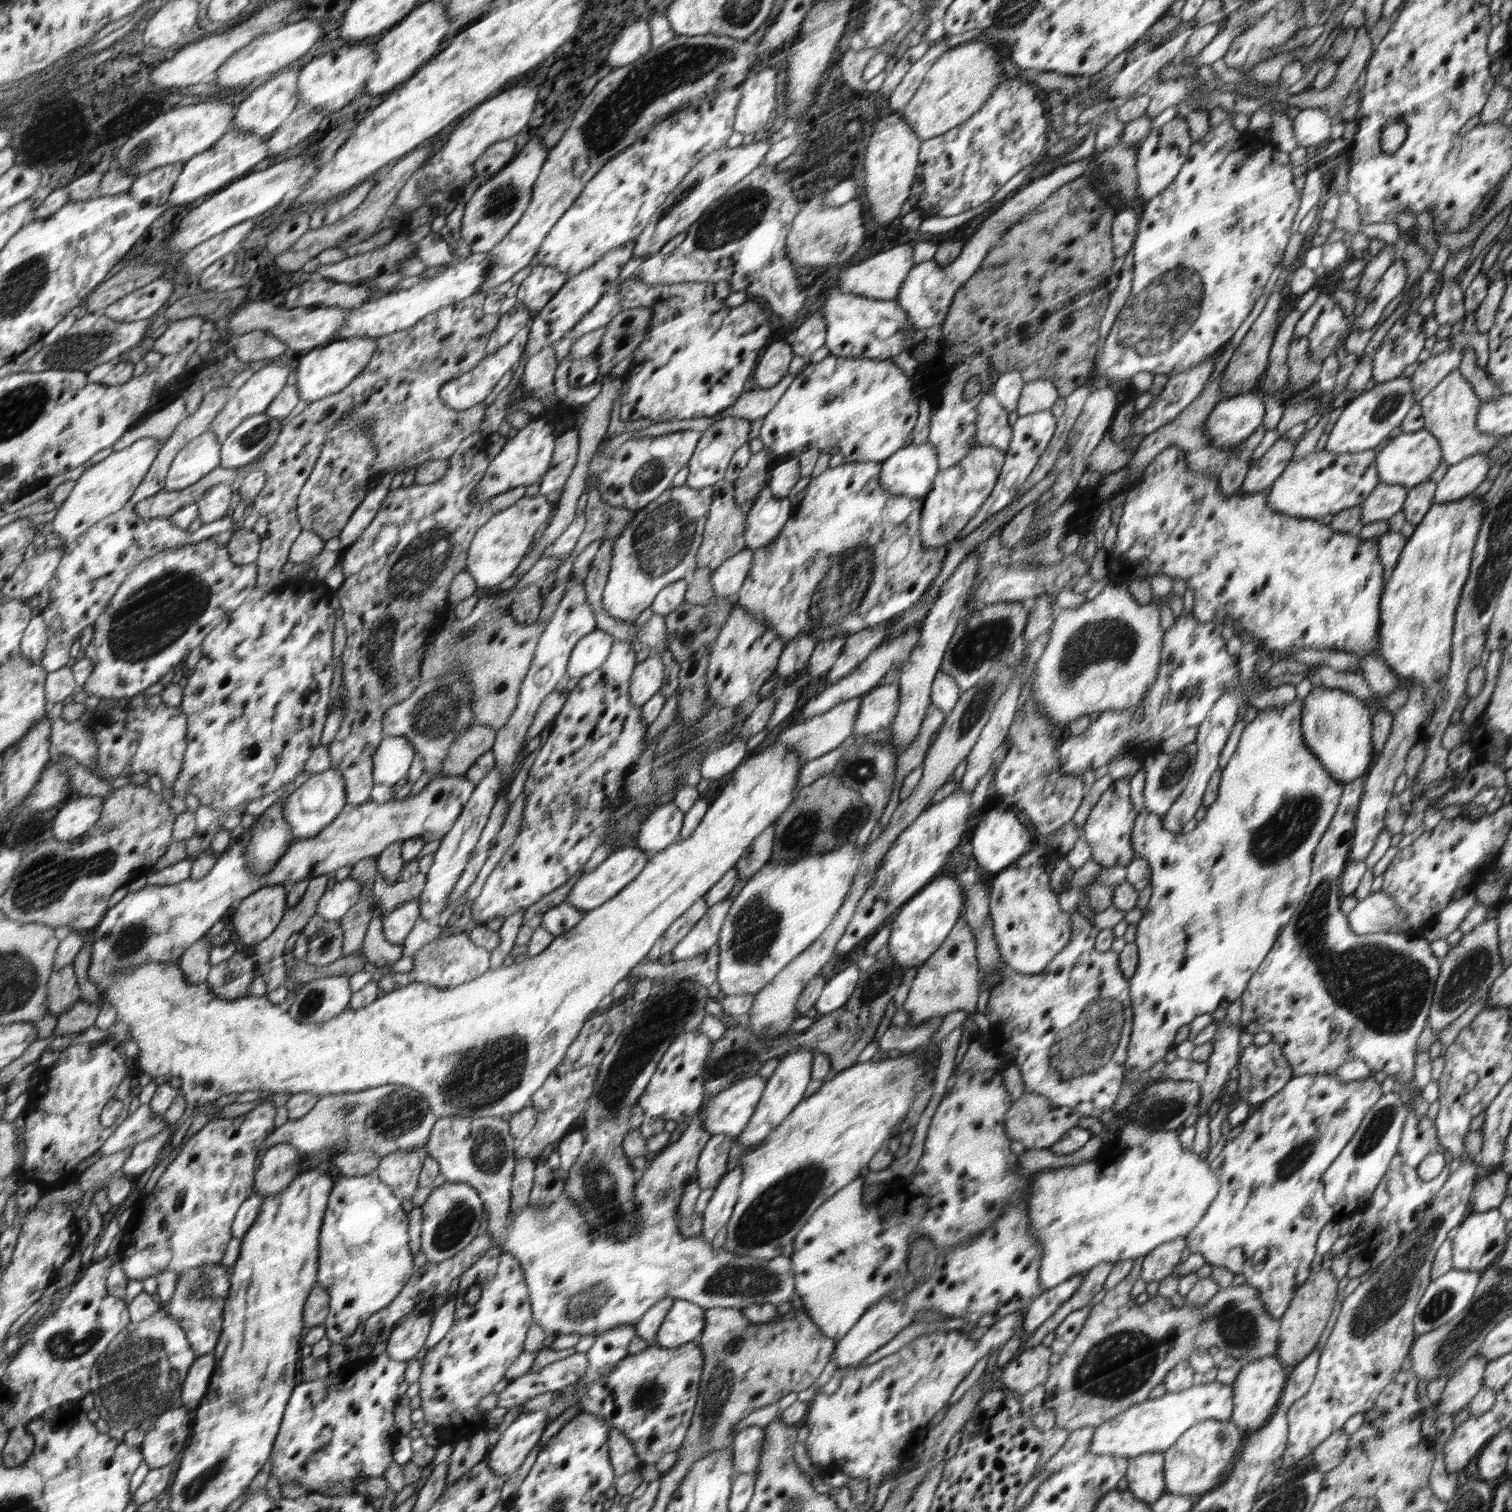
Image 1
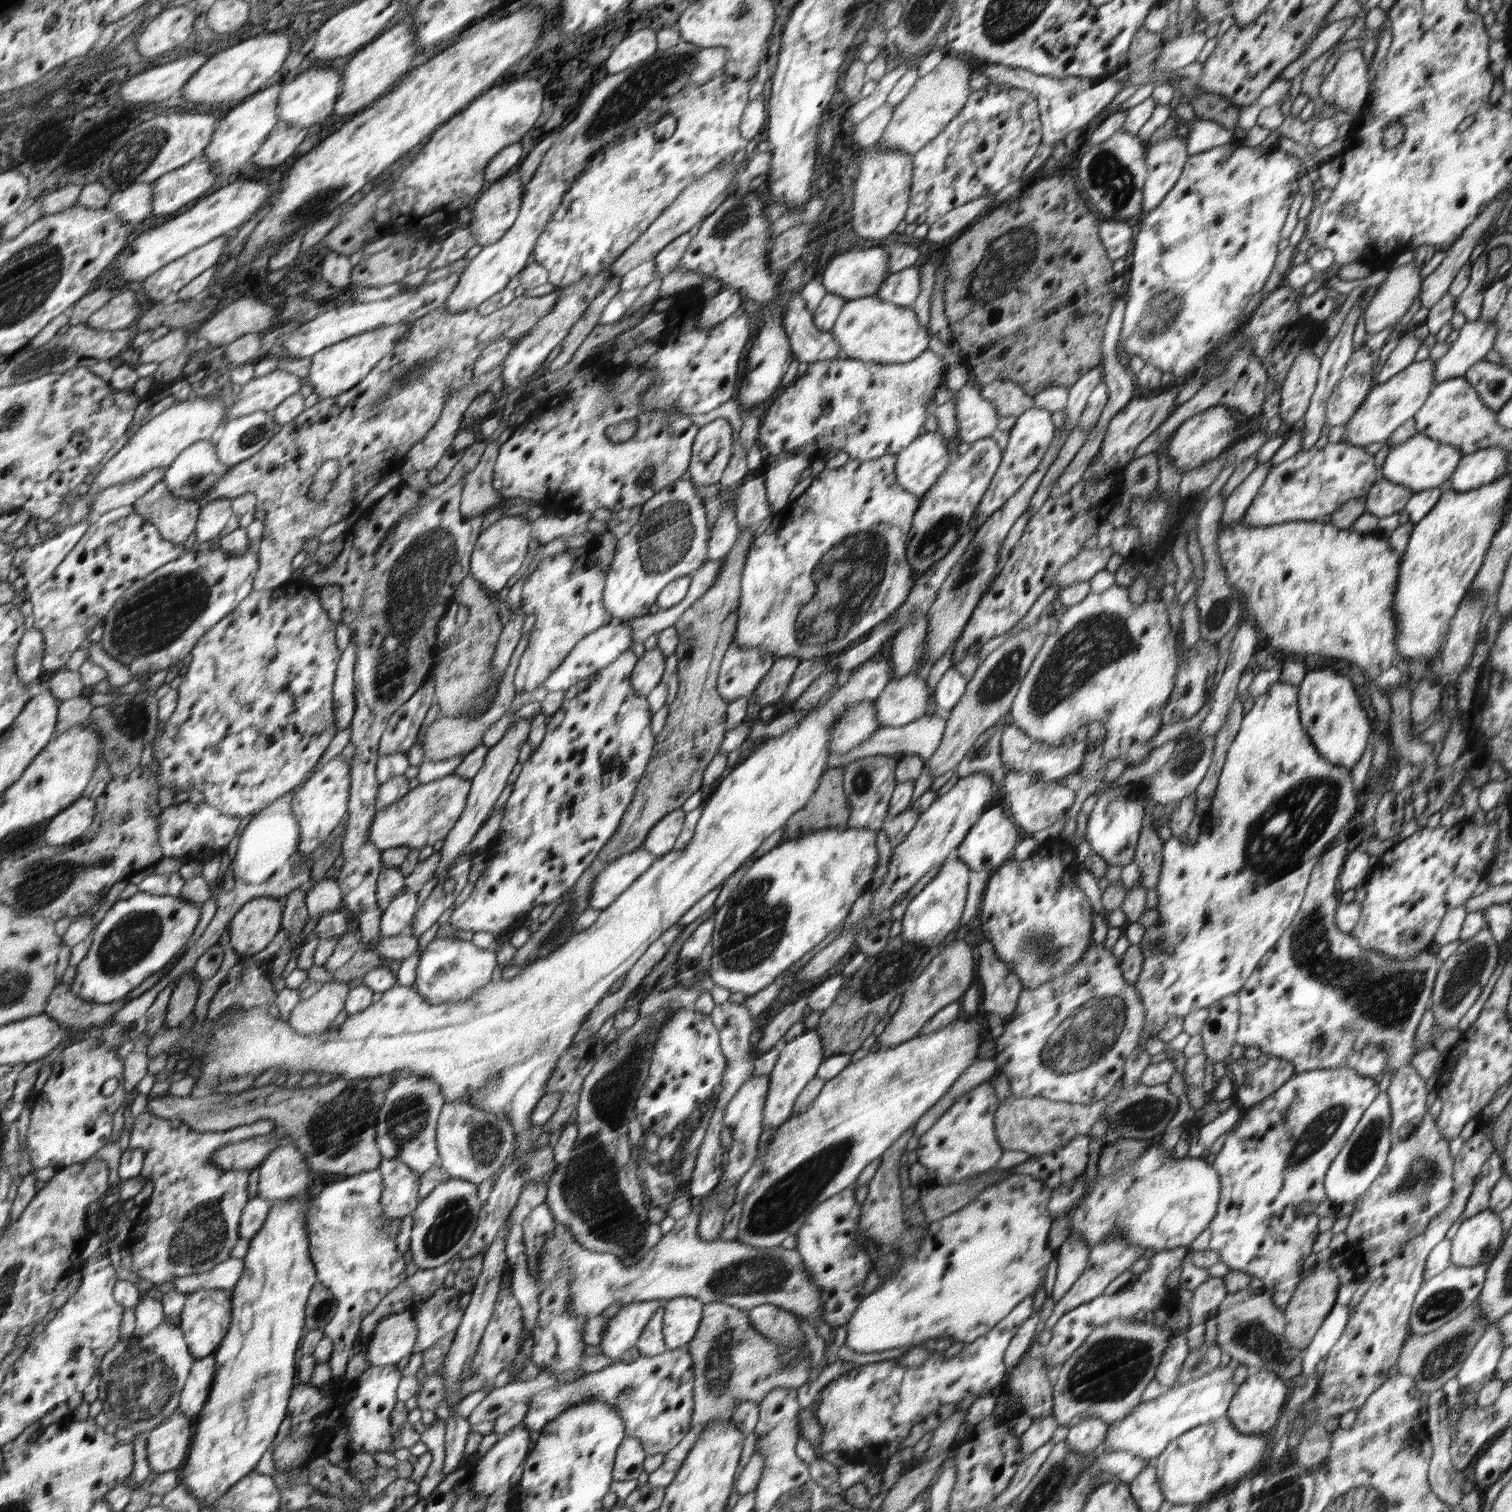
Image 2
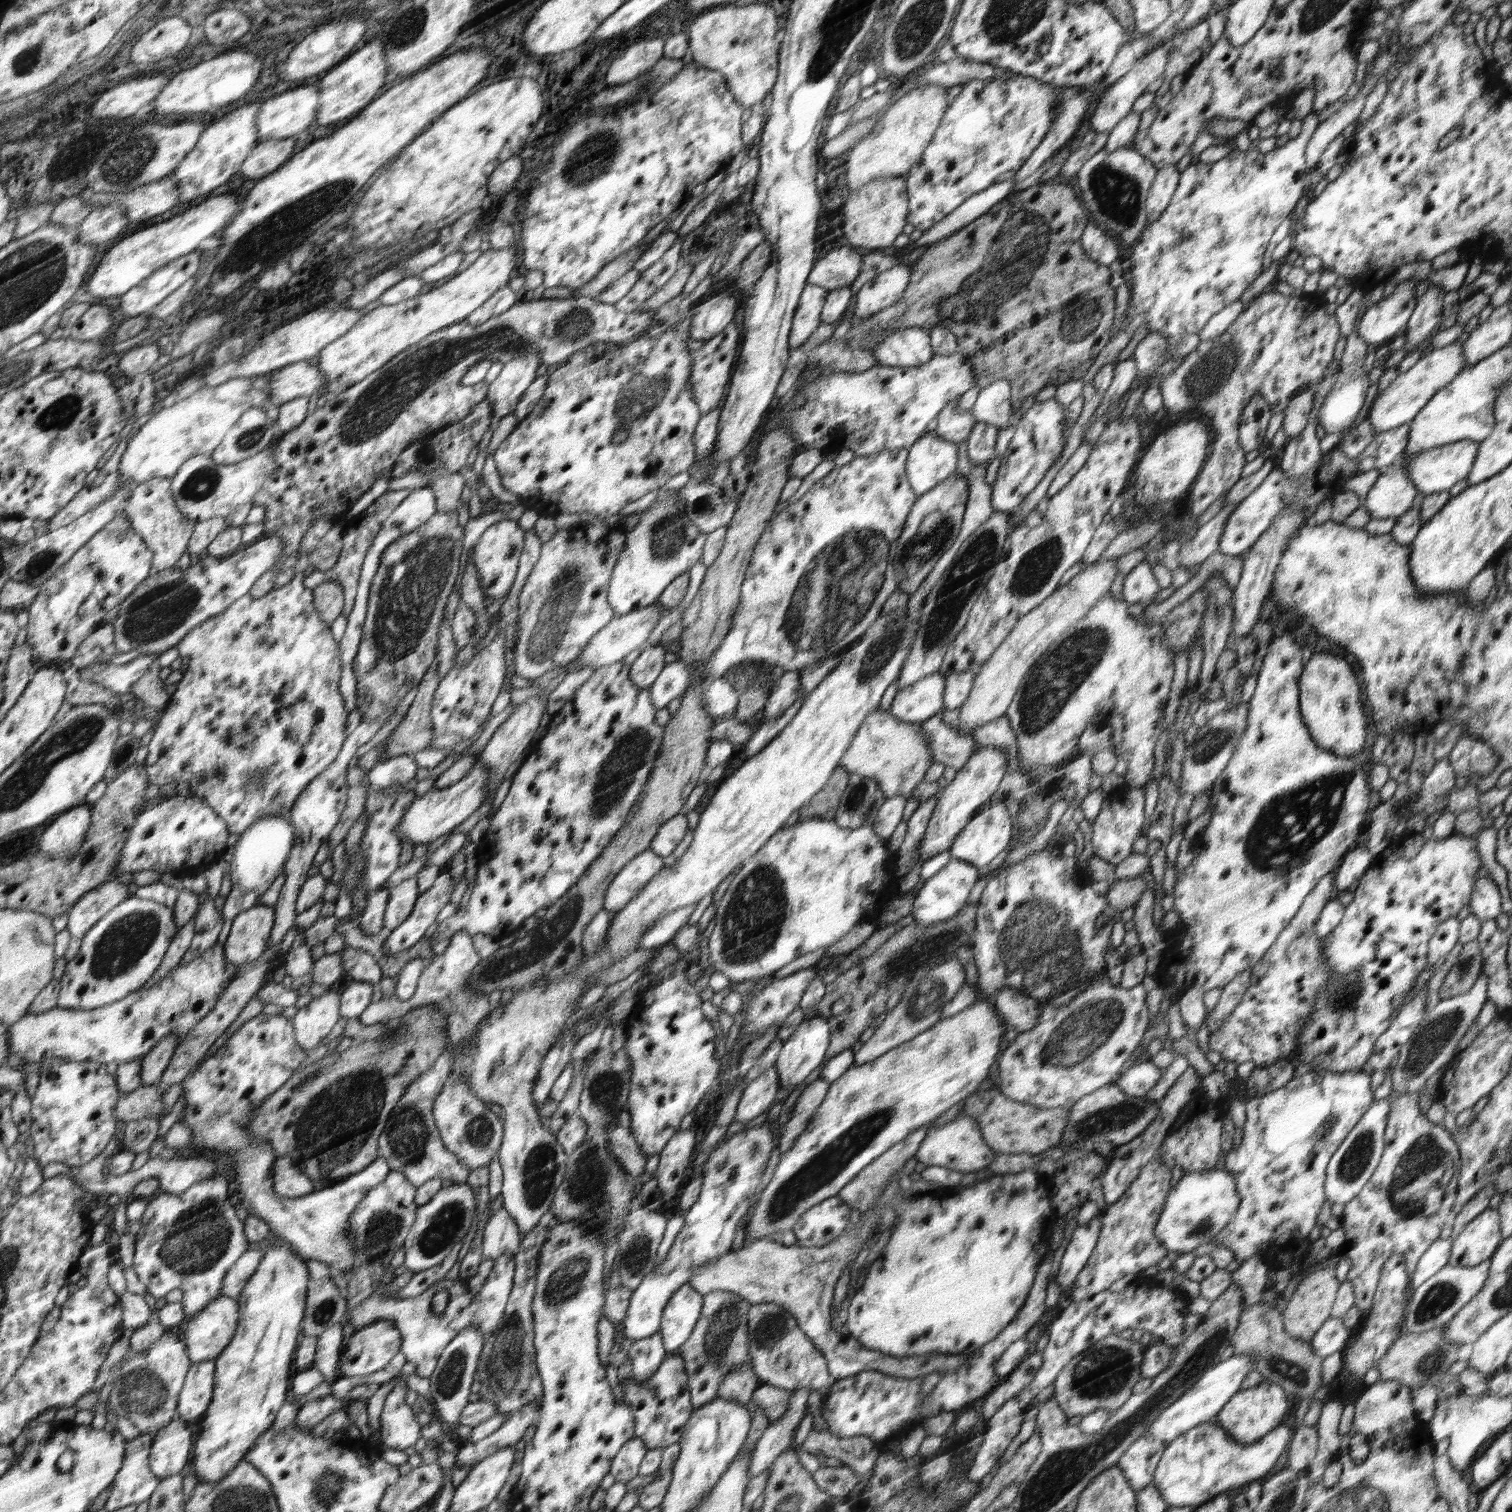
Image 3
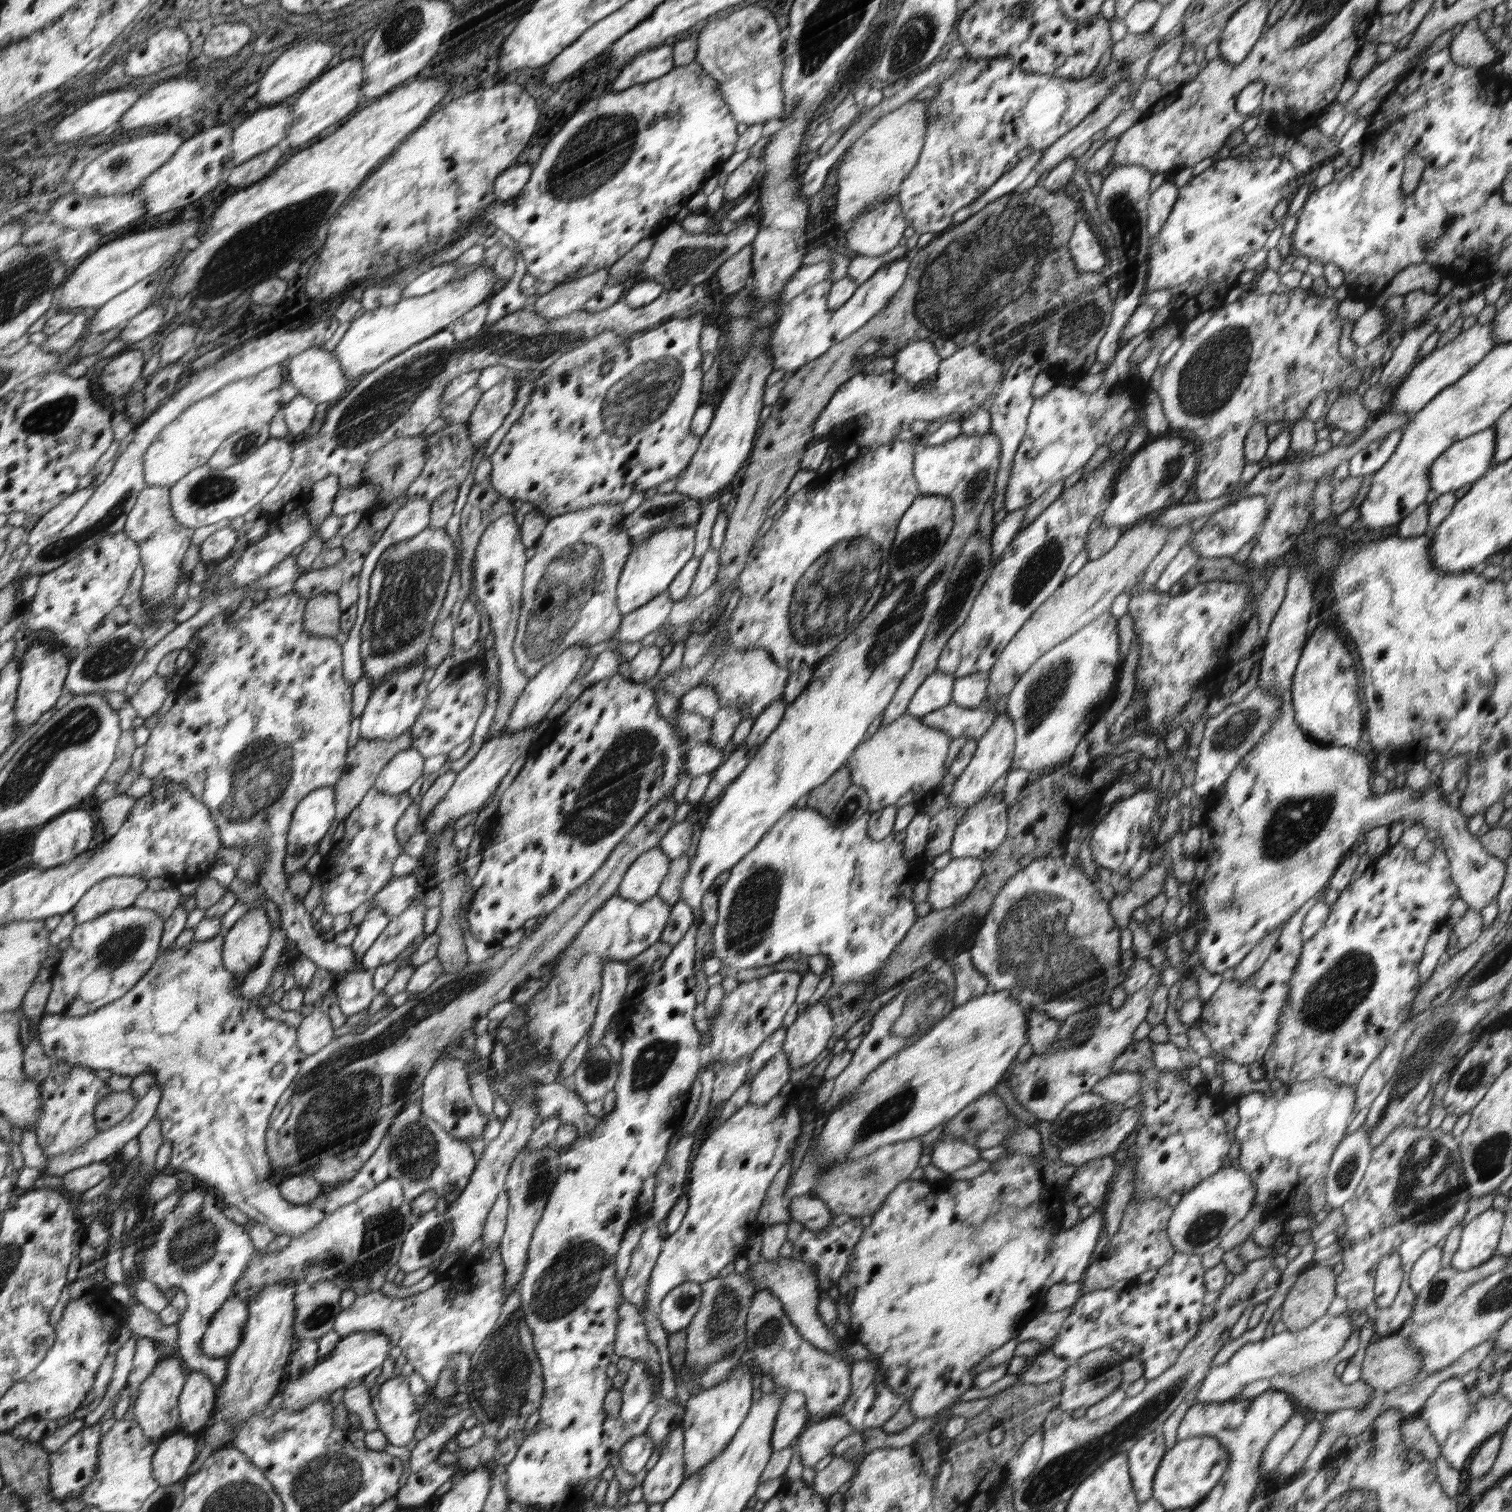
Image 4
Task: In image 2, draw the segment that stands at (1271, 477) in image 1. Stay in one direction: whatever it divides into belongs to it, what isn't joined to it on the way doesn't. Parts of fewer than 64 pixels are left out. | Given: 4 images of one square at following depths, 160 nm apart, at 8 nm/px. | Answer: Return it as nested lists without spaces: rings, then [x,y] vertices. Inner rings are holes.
[[[1270,461],[1258,464],[1252,473],[1225,500],[1224,512],[1219,520],[1221,526],[1230,527],[1241,522],[1246,509],[1252,504],[1253,498],[1259,492],[1260,486],[1263,485],[1264,479],[1272,468]]]

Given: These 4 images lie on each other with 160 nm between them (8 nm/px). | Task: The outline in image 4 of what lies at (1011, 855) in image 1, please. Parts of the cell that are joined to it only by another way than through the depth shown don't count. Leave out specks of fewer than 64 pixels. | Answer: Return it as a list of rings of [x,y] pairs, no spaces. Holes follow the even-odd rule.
[[[997,793],[978,801],[968,812],[960,818],[960,822],[953,835],[949,853],[952,858],[985,858],[990,856],[998,846],[1004,843],[1007,834],[1007,808],[1004,803],[1004,794]]]

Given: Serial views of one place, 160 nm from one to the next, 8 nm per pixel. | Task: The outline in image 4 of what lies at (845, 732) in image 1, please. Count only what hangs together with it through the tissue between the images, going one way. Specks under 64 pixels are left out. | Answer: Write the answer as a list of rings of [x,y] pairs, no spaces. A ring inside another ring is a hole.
[[[905,713],[890,724],[882,724],[866,741],[863,741],[848,759],[851,782],[864,787],[870,799],[868,814],[888,806],[900,809],[915,804],[921,809],[940,794],[944,778],[948,778],[952,762],[946,761],[953,736],[936,727],[924,724],[920,718]]]

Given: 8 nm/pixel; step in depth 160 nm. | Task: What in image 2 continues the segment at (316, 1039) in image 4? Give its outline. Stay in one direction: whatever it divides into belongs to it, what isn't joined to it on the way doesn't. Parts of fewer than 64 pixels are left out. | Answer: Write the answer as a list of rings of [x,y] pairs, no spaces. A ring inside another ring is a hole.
[[[332,980],[324,983],[308,999],[298,1001],[288,1020],[292,1030],[305,1036],[314,1036],[328,1030],[342,1012],[342,1008],[345,1008],[348,990],[348,984]]]

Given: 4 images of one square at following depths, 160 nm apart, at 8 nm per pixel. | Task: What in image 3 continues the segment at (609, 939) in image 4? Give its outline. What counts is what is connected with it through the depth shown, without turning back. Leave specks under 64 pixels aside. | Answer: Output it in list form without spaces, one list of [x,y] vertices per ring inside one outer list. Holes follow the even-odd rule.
[[[688,904],[684,908],[678,908],[670,914],[666,914],[659,921],[656,921],[653,927],[650,927],[647,933],[641,936],[637,944],[638,948],[652,950],[671,942],[677,930],[688,922],[689,917],[697,908],[697,904]]]

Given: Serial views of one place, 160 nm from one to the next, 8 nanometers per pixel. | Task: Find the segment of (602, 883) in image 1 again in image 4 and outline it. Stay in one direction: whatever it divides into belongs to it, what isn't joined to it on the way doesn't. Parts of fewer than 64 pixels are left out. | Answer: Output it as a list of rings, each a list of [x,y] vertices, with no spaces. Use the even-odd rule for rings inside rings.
[[[658,847],[647,850],[628,867],[617,895],[630,903],[651,901],[659,894],[671,861],[668,854]]]

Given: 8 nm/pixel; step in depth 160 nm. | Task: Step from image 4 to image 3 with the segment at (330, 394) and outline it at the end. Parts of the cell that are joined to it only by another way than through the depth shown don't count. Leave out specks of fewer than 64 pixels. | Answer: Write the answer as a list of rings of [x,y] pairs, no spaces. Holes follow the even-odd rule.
[[[304,360],[272,372],[270,385],[264,392],[279,406],[298,397],[319,396],[323,394],[325,386],[326,378],[318,367]]]

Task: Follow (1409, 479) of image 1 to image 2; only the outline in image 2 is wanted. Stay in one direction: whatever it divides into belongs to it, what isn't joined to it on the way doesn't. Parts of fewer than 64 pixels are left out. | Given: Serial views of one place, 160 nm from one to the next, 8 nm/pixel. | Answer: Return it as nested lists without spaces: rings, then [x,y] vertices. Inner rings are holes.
[[[1416,433],[1404,444],[1390,449],[1381,468],[1382,476],[1390,482],[1398,483],[1418,492],[1439,487],[1446,480],[1451,480],[1453,472],[1456,470],[1462,457],[1463,454],[1456,446],[1438,442],[1422,433]]]

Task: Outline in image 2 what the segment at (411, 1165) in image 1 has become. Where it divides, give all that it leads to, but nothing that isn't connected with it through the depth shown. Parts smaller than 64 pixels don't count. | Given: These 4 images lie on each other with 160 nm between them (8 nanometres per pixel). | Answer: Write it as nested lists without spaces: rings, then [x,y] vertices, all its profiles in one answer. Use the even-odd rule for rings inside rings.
[[[383,1158],[378,1165],[383,1173],[383,1218],[404,1218],[419,1206],[419,1172],[399,1160]]]

